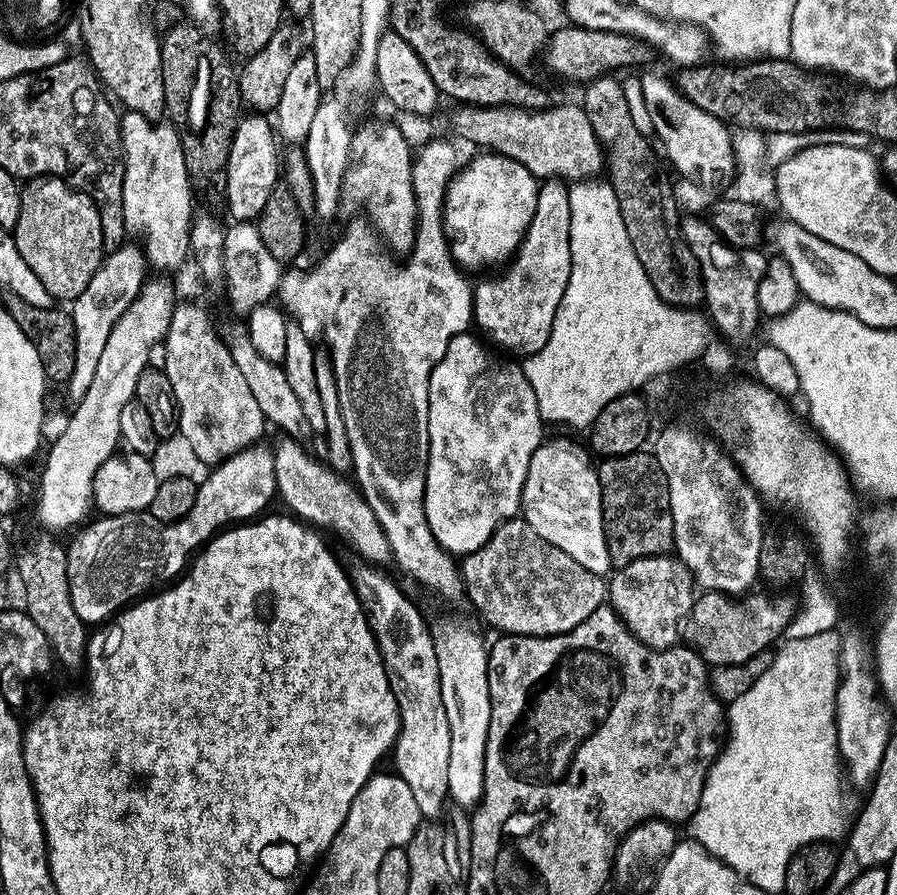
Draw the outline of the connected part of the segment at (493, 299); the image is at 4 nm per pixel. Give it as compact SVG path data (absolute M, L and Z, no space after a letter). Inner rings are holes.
M560 180L545 181L541 185L538 206L531 226L528 227L527 234L520 244L520 250L508 266L510 267L508 272L500 280L488 280L475 287L473 311L477 327L480 326L498 345L520 355L520 358L536 355L550 340L554 320L556 320L558 308L562 304L572 274L571 222L569 185Z

